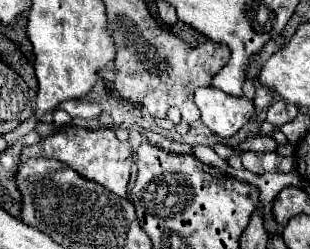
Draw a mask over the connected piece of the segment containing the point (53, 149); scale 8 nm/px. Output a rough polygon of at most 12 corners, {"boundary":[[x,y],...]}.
{"boundary":[[62,125],[24,147],[20,163],[66,163],[124,197],[132,147],[110,129]]}

